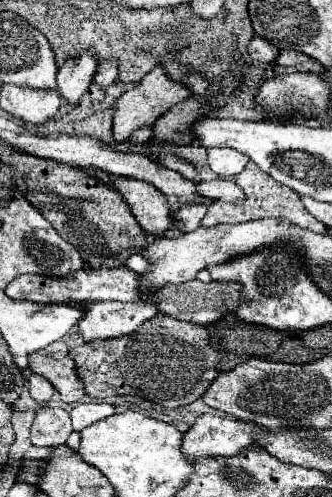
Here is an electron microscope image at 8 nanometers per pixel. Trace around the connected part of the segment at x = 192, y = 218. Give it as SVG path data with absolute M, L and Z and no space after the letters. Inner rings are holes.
M201 203L201 205L183 205L181 209L177 209L173 213L173 219L175 219L175 227L181 227L183 231L193 231L201 225L201 219L205 215L207 207Z

